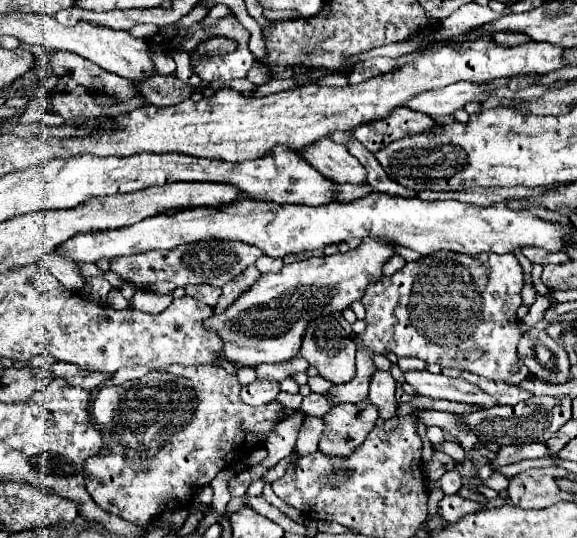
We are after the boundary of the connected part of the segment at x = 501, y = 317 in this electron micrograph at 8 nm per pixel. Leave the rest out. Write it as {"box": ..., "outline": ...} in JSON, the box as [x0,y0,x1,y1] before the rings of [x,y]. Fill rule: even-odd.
{"box":[329,253,529,403],"outline":[[[433,253],[425,255],[419,261],[405,263],[403,269],[391,277],[381,277],[377,283],[371,283],[365,289],[363,305],[367,309],[365,333],[355,336],[356,373],[349,383],[335,385],[329,389],[329,395],[335,403],[359,403],[367,399],[369,379],[375,371],[371,361],[373,353],[385,355],[387,351],[397,357],[419,357],[427,363],[439,363],[451,369],[463,369],[475,375],[481,375],[491,381],[503,381],[507,385],[517,385],[527,379],[529,369],[517,357],[517,343],[523,335],[517,321],[517,309],[521,307],[521,289],[525,285],[523,267],[513,253],[485,253],[485,255],[465,255],[465,253]],[[519,365],[517,373],[511,373],[511,367]]]}

